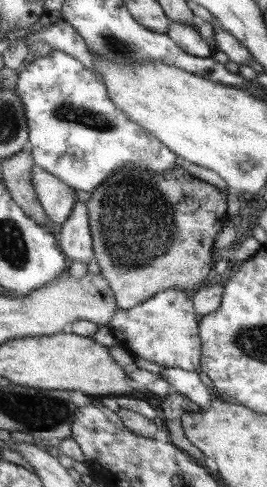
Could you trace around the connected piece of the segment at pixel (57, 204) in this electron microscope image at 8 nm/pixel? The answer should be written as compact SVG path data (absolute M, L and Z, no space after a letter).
M37 164L33 167L33 180L39 201L57 230L70 220L74 212L75 204L77 204L75 189Z

